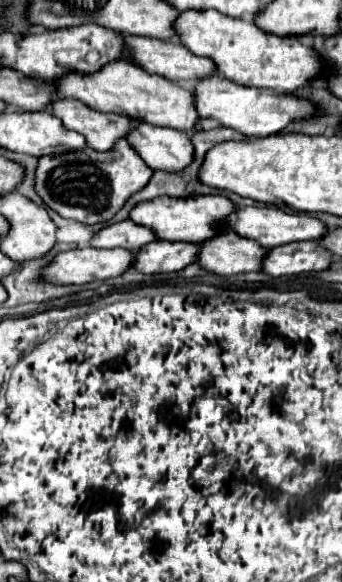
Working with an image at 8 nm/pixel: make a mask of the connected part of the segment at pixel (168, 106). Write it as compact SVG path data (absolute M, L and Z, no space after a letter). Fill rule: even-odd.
M117 60L115 64L103 66L95 74L79 74L71 72L57 80L59 84L59 98L75 98L89 108L95 108L99 112L115 112L123 116L131 116L137 122L147 122L153 126L165 126L183 130L187 134L199 130L201 116L195 108L195 94L171 80L165 80L163 76L149 74L131 60Z

